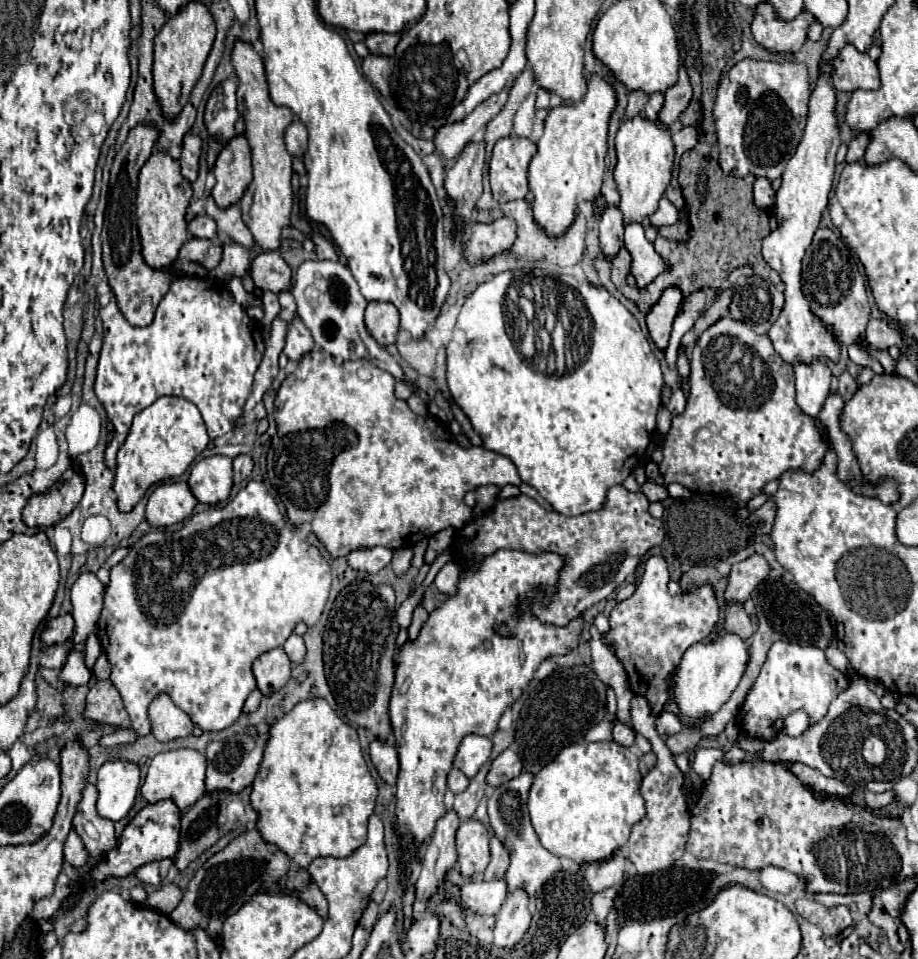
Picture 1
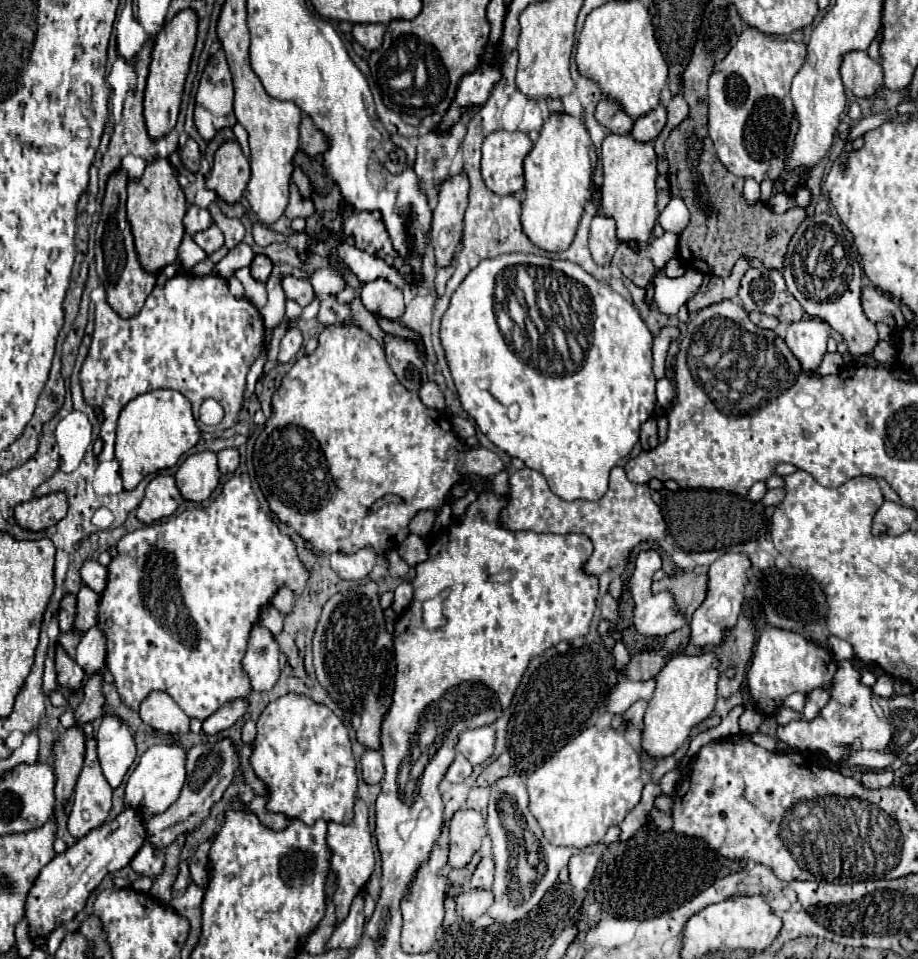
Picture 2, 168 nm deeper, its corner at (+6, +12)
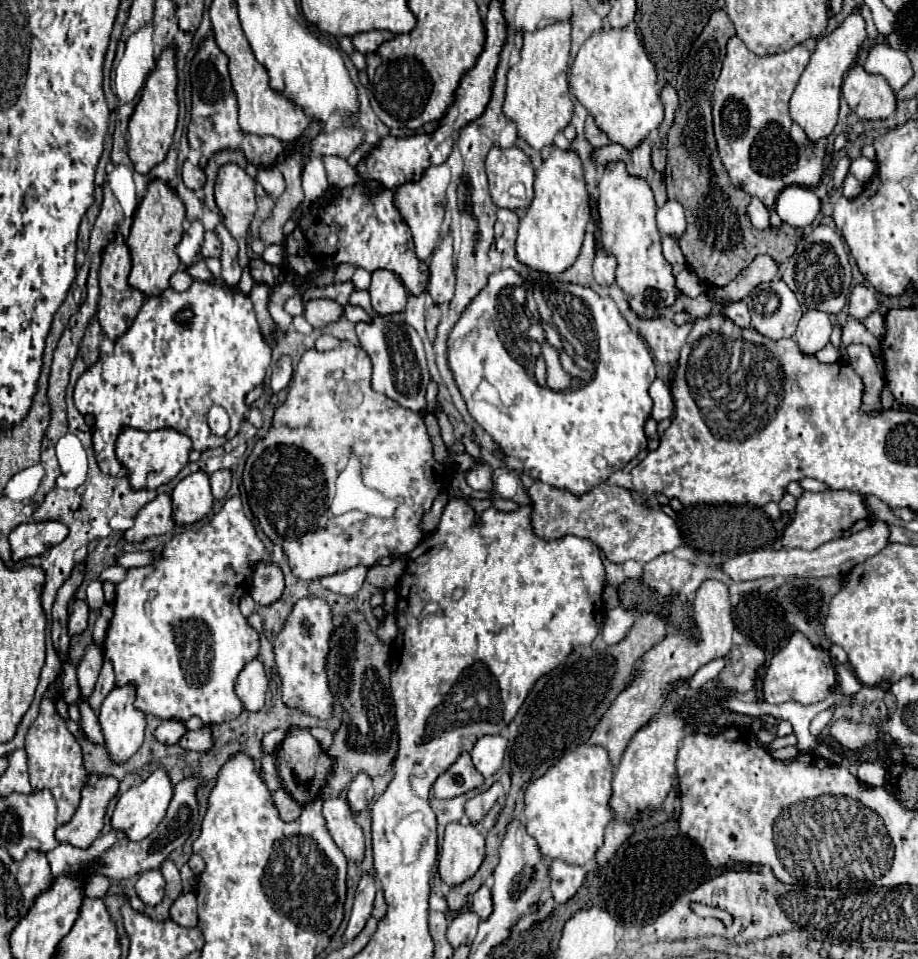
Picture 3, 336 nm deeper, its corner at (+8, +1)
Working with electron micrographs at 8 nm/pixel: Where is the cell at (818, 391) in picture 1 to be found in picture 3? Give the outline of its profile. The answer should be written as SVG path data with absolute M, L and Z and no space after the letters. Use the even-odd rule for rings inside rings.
M807 309L799 321L795 341L799 343L801 351L805 353L817 353L821 347L829 343L831 337L831 319L829 313L823 313L819 309Z

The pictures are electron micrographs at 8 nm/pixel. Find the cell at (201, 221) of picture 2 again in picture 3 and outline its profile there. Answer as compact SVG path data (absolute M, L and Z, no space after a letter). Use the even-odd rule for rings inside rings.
M193 221L189 225L189 229L185 231L181 243L175 247L179 259L185 267L191 267L193 263L197 263L201 259L201 255L199 255L201 243L203 243L203 225L201 225L201 221Z

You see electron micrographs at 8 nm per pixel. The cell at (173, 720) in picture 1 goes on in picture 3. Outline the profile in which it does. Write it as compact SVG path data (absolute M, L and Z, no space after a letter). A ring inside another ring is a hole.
M169 719L169 721L163 721L157 731L155 731L155 737L161 741L161 743L167 743L167 745L175 745L177 739L185 733L185 725L181 721L175 721L175 719Z

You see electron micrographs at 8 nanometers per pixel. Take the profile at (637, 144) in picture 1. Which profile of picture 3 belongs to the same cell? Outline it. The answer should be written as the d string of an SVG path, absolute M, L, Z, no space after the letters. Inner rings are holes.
M621 161L605 167L599 181L599 231L601 249L617 259L617 285L629 297L629 307L639 319L657 319L681 295L671 273L671 263L661 253L661 233L655 223L657 205L645 179L631 177Z

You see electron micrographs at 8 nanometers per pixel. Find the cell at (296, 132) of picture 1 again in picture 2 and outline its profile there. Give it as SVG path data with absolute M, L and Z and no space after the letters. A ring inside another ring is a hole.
M305 114L301 116L301 124L299 124L299 148L307 156L317 156L327 150L327 140L323 140L323 132L319 132L313 126L313 120Z

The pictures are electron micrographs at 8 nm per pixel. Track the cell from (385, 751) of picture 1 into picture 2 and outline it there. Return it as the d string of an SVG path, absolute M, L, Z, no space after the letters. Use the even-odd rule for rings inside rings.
M367 748L361 758L361 770L363 770L365 782L369 782L369 784L381 782L383 780L383 754L381 754L381 750Z

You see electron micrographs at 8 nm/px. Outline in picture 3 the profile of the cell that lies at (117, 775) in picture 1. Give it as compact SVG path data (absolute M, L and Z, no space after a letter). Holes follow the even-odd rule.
M135 685L115 687L99 709L99 725L105 735L105 745L111 757L121 763L129 759L143 743L147 715L133 703L137 697Z

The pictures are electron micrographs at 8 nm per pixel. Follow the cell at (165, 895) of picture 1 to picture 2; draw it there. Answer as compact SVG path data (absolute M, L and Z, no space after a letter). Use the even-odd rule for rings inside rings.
M181 862L181 864L179 864L179 874L177 874L177 878L175 878L175 884L173 884L173 894L179 894L179 892L183 892L183 890L187 888L189 880L191 880L191 876L189 876L187 862Z

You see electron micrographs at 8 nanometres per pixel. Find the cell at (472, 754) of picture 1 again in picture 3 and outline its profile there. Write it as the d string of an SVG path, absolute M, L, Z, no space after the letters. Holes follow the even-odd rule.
M487 735L481 737L473 751L473 765L475 769L483 775L483 777L491 777L493 773L497 773L503 765L503 755L505 755L505 747L507 747L507 739L501 735Z

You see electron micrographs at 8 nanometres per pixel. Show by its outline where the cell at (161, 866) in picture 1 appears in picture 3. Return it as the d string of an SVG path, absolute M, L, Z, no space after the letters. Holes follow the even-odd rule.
M151 869L139 875L135 889L145 905L159 905L165 893L165 879L159 869Z

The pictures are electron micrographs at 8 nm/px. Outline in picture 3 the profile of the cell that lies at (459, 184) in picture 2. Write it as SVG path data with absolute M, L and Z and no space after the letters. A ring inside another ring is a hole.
M451 233L443 239L441 247L433 253L433 259L429 263L429 295L435 305L445 305L453 299L455 293L455 269L453 269L453 237Z

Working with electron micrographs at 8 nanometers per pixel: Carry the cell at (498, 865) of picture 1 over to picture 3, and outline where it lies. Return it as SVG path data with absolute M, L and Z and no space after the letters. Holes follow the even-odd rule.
M487 885L479 887L479 891L473 895L471 911L475 911L481 921L485 921L485 919L491 915L491 911L493 911L493 901L491 901L491 891L489 891Z

